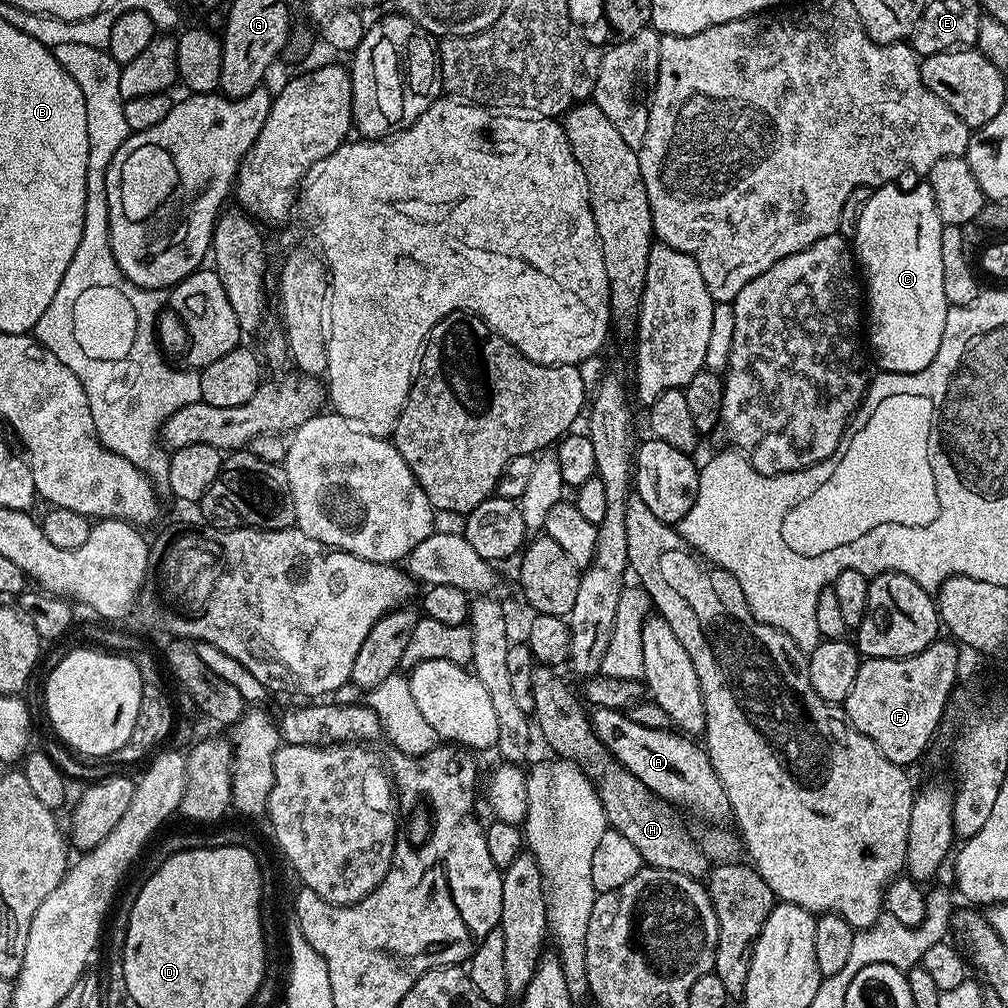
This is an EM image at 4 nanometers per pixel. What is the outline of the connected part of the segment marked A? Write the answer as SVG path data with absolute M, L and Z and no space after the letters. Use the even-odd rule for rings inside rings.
M595 707L590 714L595 736L628 772L661 800L692 810L704 818L729 817L731 808L721 780L714 774L708 751L683 733L635 723L625 711Z

